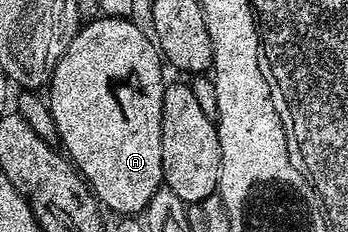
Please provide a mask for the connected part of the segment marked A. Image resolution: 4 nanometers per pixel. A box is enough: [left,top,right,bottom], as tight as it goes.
[48,16,166,216]

